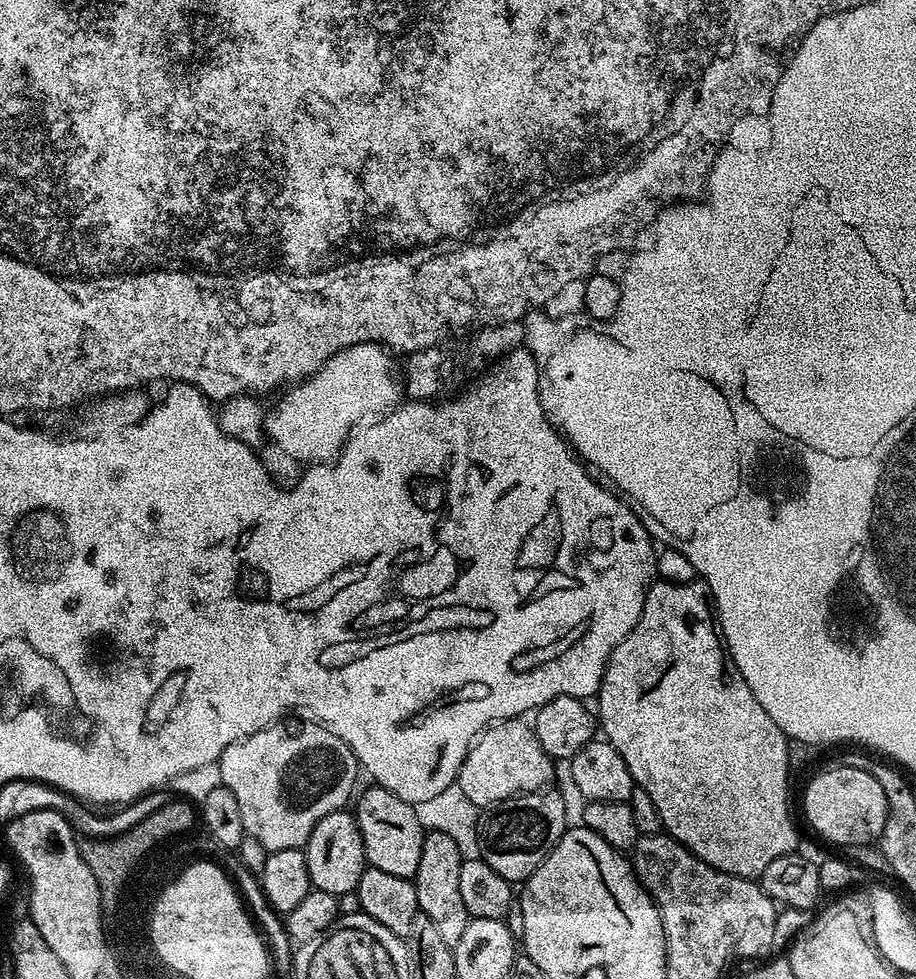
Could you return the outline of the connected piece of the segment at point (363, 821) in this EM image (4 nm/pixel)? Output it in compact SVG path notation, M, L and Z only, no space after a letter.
M371 786L359 793L354 815L364 843L364 858L371 867L386 870L386 874L415 877L418 862L422 862L422 842L426 828L420 825L420 816L413 805L407 804L398 794L381 786Z

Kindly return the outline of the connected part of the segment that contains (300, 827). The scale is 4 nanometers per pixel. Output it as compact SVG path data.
M292 718L289 724L274 722L268 728L258 730L230 746L219 758L220 783L234 794L238 810L242 814L242 826L249 837L252 836L264 847L265 853L285 854L296 848L303 849L314 826L326 818L326 814L341 811L348 799L353 799L357 791L356 779L362 776L356 755L329 728L324 728L315 720Z

